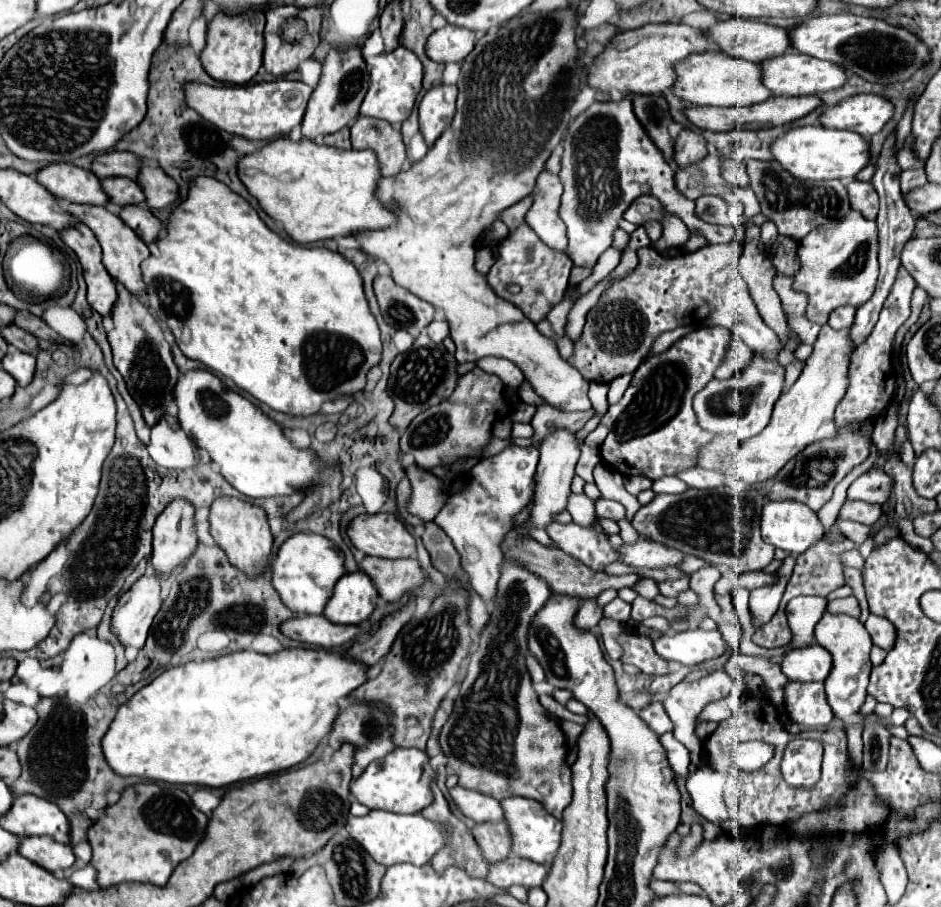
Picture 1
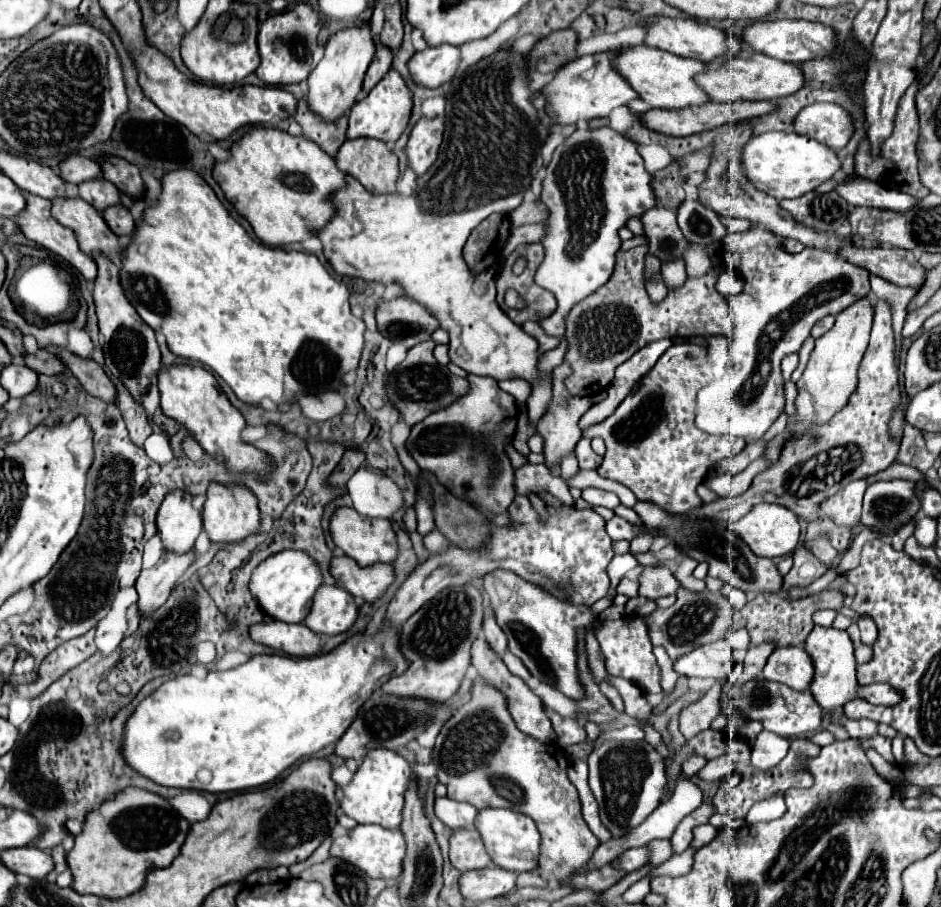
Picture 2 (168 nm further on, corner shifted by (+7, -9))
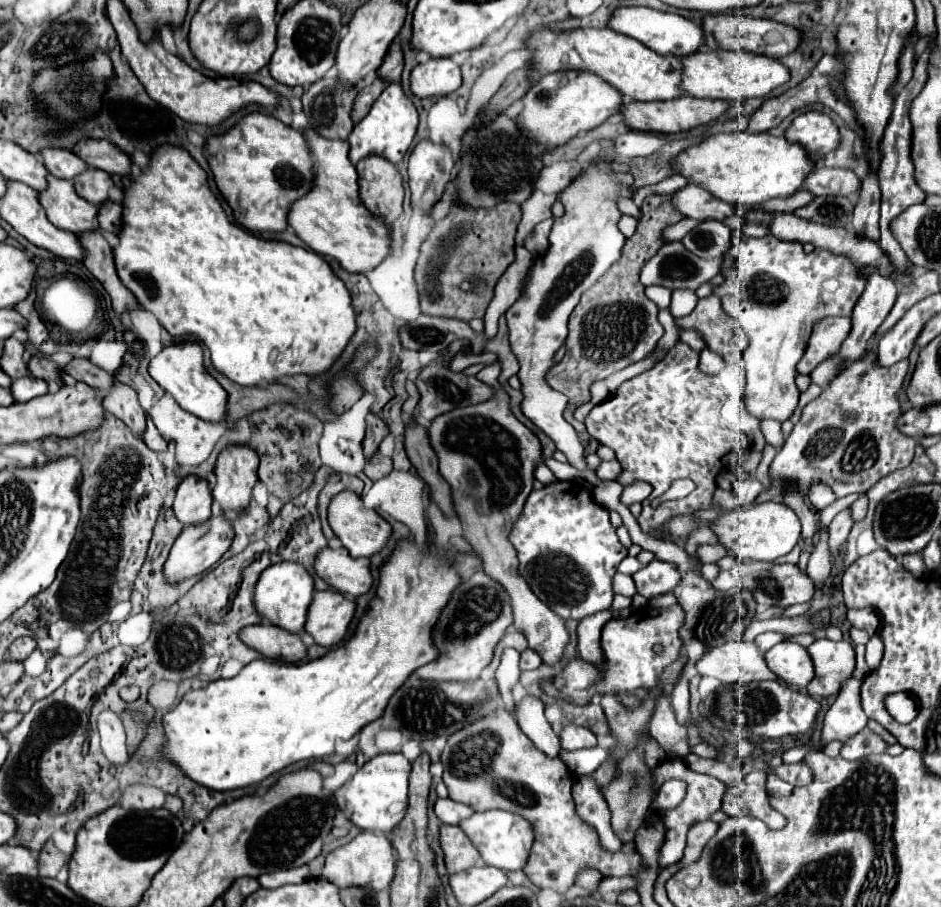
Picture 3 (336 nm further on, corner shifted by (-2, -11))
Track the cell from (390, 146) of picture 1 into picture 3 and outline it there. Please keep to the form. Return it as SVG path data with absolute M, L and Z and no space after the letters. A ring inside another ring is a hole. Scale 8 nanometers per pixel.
M367 155L357 163L359 191L365 205L391 225L403 213L403 179L397 167L381 155Z

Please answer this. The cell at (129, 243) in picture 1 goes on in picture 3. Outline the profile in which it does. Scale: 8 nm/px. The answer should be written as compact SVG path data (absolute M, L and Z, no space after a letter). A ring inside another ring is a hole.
M49 175L49 187L41 193L41 205L45 207L49 221L59 229L71 231L75 235L99 231L99 207L79 197L73 181L63 181Z

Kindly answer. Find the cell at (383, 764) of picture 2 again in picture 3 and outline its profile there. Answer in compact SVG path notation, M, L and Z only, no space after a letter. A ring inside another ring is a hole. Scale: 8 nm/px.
M381 753L369 759L351 781L335 791L339 809L345 811L349 821L365 831L393 831L407 813L407 787L409 787L411 761L403 753Z

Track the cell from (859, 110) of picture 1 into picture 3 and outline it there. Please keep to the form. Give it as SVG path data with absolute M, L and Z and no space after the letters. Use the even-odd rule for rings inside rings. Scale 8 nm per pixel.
M809 111L809 113L799 115L791 123L791 127L785 131L785 137L789 141L797 141L803 147L807 147L807 151L815 159L825 157L827 153L835 151L841 139L837 125L823 111Z

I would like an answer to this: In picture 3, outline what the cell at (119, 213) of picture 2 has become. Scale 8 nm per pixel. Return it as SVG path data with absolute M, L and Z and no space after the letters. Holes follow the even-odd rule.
M113 201L103 203L97 219L99 219L103 231L111 231L111 233L119 235L123 229L123 205L113 203Z

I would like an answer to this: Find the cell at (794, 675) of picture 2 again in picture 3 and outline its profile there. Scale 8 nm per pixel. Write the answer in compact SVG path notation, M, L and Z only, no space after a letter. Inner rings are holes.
M779 643L765 653L767 667L789 687L805 691L809 681L815 677L813 661L805 647L797 643Z

